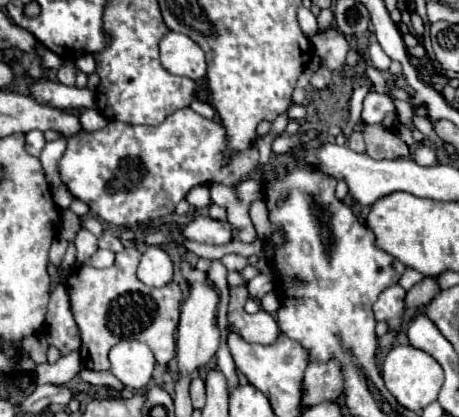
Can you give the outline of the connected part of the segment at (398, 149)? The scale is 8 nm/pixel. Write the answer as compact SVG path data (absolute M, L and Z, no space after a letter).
M366 124L364 126L364 142L366 142L366 154L370 158L378 160L394 160L394 158L408 158L408 146L388 128L382 124Z

